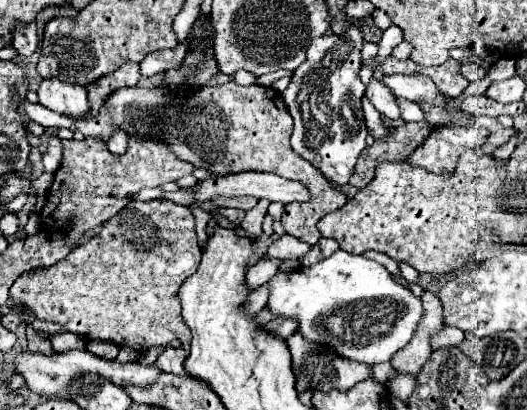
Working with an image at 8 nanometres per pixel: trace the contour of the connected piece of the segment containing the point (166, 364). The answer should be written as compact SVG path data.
M168 346L160 356L158 356L158 366L162 366L164 372L172 372L172 374L184 374L184 362L186 362L186 350L182 346L172 348Z

